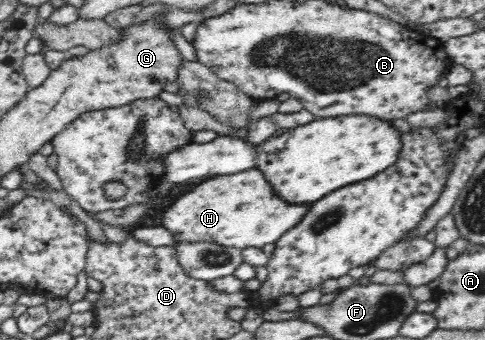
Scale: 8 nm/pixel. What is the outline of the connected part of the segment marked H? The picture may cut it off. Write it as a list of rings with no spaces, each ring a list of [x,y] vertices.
[[[252,167],[246,171],[240,171],[236,175],[214,176],[200,185],[196,185],[192,191],[176,199],[162,215],[161,225],[172,232],[174,244],[182,243],[216,243],[222,247],[235,249],[263,248],[269,243],[277,241],[294,225],[300,223],[300,219],[306,215],[308,205],[286,205],[280,201],[270,185],[266,183],[262,171]]]

